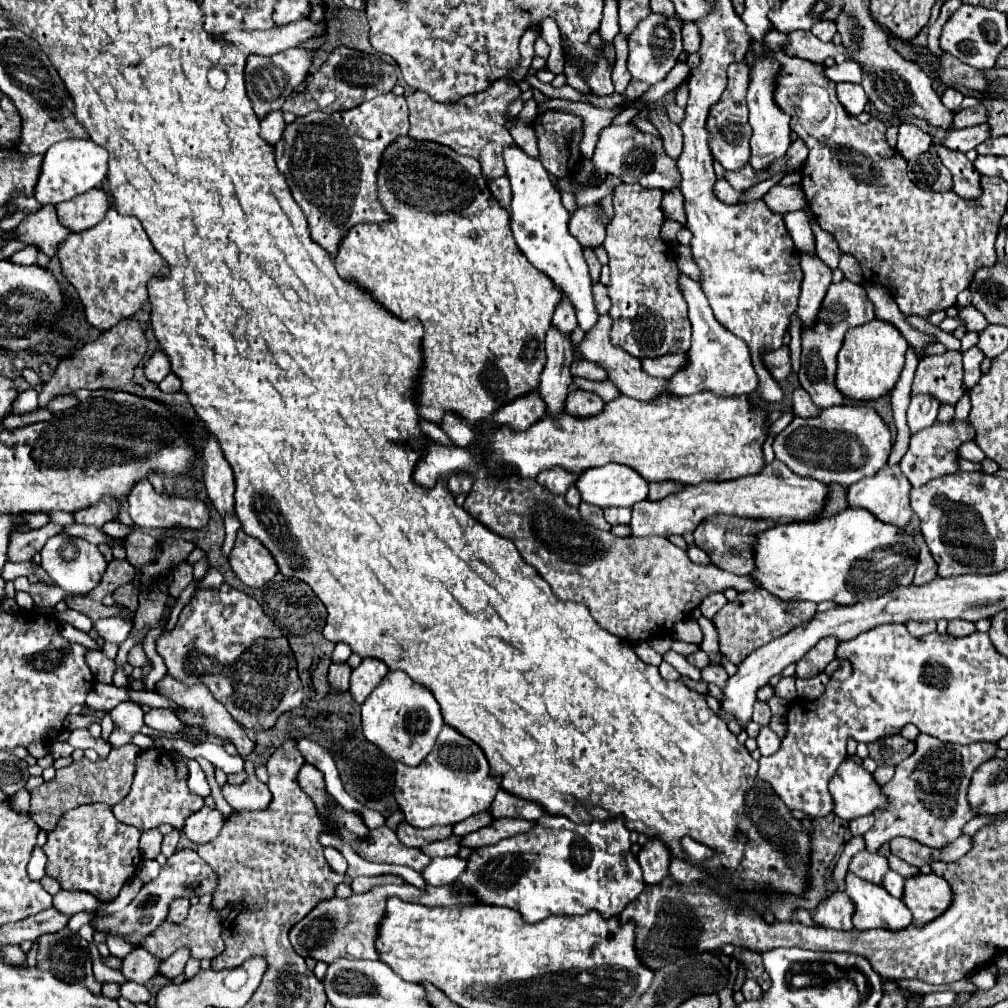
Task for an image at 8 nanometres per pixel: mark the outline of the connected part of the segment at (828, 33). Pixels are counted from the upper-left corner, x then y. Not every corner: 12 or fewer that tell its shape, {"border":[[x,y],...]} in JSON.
{"border":[[818,21],[810,29],[820,41],[832,41],[834,21]]}

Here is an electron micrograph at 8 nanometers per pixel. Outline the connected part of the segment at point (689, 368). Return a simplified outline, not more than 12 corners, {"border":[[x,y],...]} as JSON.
{"border":[[680,275],[692,323],[690,363],[672,393],[746,395],[748,345],[716,321],[700,285]]}

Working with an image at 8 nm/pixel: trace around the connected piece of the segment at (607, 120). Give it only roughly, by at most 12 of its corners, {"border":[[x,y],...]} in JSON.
{"border":[[546,99],[538,111],[574,111],[584,119],[580,151],[594,155],[598,133],[612,123],[618,109],[602,109],[590,103]]}

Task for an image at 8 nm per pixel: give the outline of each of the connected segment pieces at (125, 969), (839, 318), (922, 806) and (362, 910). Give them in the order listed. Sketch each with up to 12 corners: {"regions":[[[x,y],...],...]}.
{"regions":[[[138,947],[122,959],[130,981],[146,983],[160,973],[162,959]],[[830,283],[802,327],[800,385],[826,409],[842,405],[836,355],[846,329],[874,319],[862,285]],[[920,733],[864,833],[942,849],[974,817],[970,777],[994,743]],[[378,885],[318,903],[290,929],[300,957],[376,959],[388,895],[476,905],[468,891]]]}

